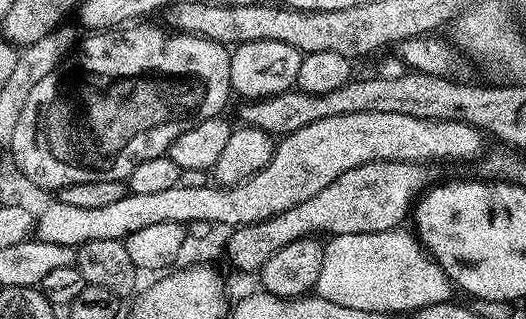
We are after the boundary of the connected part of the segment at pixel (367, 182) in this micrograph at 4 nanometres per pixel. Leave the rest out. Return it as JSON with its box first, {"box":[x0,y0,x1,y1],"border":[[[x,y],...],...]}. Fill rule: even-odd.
{"box":[229,162,430,271],"border":[[[372,162],[359,164],[351,172],[343,172],[339,180],[327,184],[323,192],[249,226],[238,226],[229,238],[229,256],[237,270],[260,271],[261,265],[279,248],[287,248],[300,238],[334,236],[343,233],[381,233],[396,230],[404,218],[410,217],[415,203],[430,189],[428,165],[419,162]]]}

